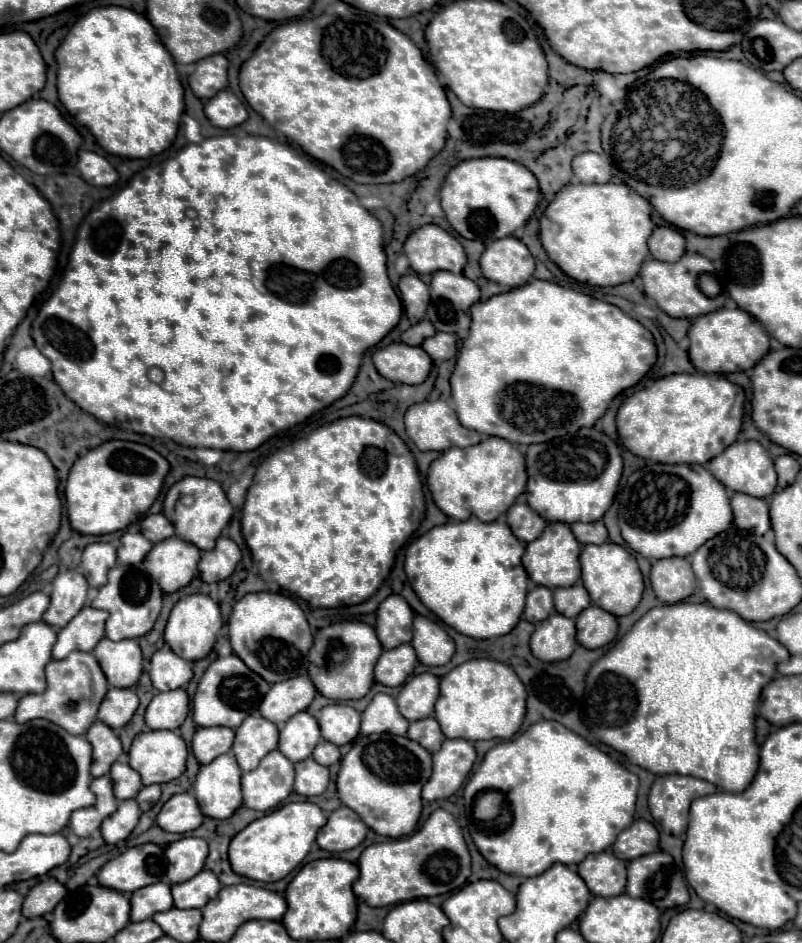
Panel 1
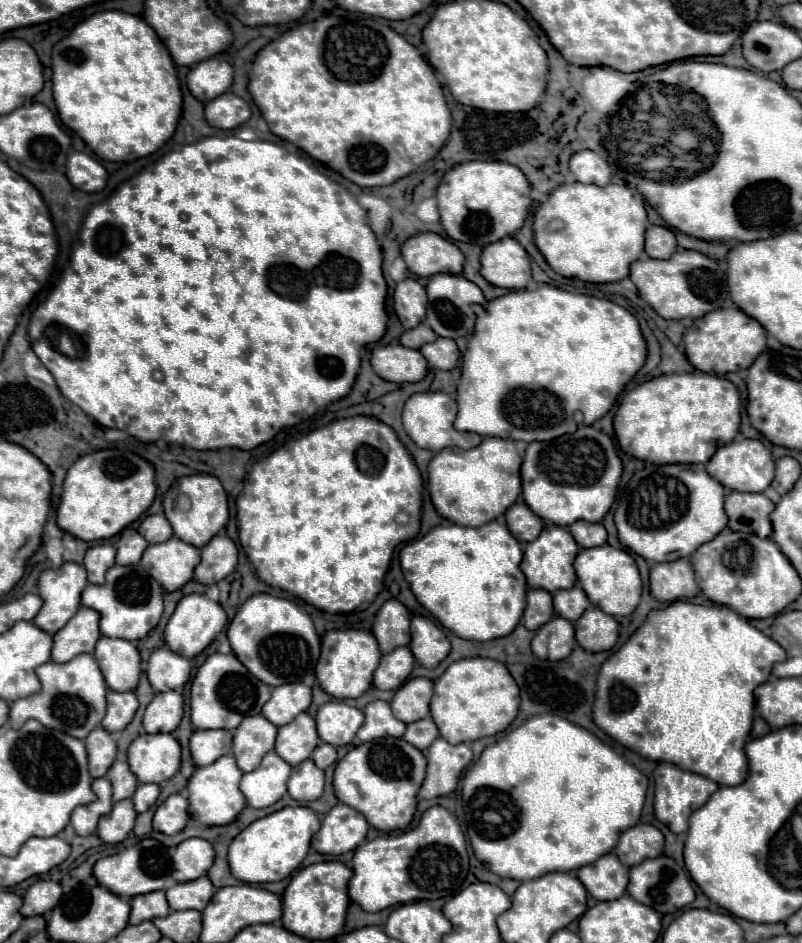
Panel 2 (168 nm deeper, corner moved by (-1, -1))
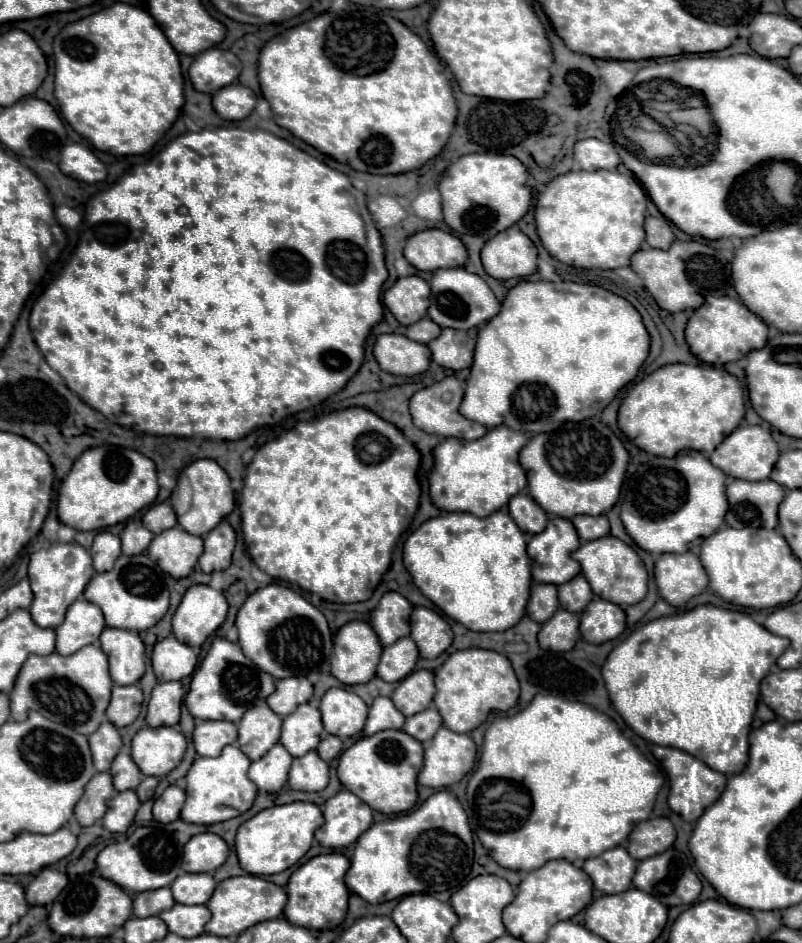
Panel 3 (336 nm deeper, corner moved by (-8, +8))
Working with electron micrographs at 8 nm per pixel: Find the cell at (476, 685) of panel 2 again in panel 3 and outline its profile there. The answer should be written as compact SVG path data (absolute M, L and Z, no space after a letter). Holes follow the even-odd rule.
M468 648L450 654L450 658L436 670L434 706L440 710L444 726L454 732L472 732L490 712L506 712L516 706L520 684L506 656L494 650Z

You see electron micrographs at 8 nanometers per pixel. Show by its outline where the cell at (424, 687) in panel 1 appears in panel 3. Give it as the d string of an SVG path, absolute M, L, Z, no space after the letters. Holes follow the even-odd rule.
M430 670L412 672L396 686L392 694L396 708L404 716L412 716L418 714L420 710L426 710L432 704L432 698L434 698L434 672Z

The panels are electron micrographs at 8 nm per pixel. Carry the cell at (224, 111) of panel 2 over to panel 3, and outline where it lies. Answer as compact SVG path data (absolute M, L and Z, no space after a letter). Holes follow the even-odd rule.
M232 84L226 86L224 90L218 90L212 96L212 104L220 118L244 120L256 106L256 94L242 84Z

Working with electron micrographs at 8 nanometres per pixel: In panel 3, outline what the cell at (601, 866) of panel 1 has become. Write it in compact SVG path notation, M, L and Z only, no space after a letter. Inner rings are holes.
M610 848L596 858L588 858L582 868L604 894L620 894L630 888L632 876L636 872L636 860L622 848Z

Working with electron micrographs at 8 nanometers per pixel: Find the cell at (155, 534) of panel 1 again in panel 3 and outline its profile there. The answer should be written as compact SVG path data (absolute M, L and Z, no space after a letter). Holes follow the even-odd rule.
M162 502L162 504L154 504L142 518L144 526L148 530L152 530L154 534L162 534L164 530L170 530L178 524L176 520L176 512L172 510L172 506L168 502Z

